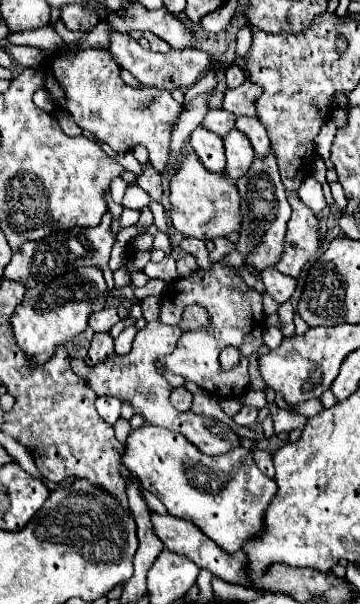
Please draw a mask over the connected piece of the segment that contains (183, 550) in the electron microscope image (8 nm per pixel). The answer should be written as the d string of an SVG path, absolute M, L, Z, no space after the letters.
M151 512L151 524L153 524L153 532L159 536L159 540L163 540L163 544L165 544L167 550L177 552L177 554L183 554L183 556L189 556L189 560L193 560L199 568L207 568L213 576L217 576L217 578L221 578L221 580L249 586L249 584L247 584L247 578L245 578L247 558L245 558L243 552L237 552L237 554L227 554L227 552L223 552L221 548L217 548L217 544L213 544L213 540L209 540L209 538L207 538L193 522L189 522L189 520L181 520L181 518L169 516L169 514Z

